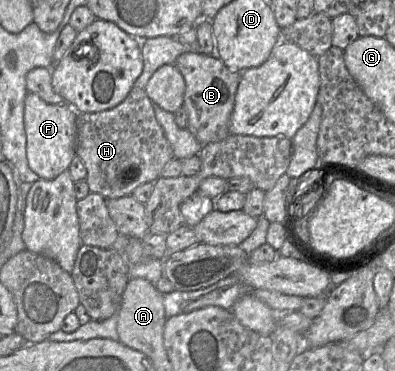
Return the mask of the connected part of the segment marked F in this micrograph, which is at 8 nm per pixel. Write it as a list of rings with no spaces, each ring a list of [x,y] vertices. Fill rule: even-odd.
[[[27,93],[24,105],[26,158],[29,168],[43,180],[53,180],[66,171],[75,156],[77,112],[70,106],[48,104],[34,93]]]

